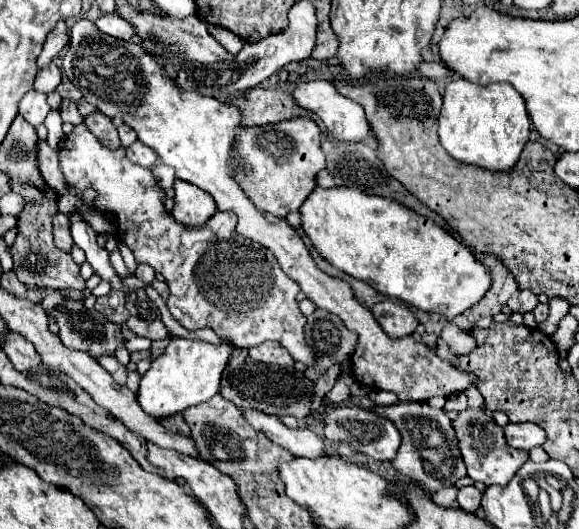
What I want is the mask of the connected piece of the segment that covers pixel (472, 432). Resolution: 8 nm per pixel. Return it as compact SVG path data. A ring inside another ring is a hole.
M466 408L458 412L458 416L452 420L452 426L456 432L462 460L468 468L468 476L474 482L484 482L486 486L492 484L506 486L512 480L512 476L520 470L520 466L528 460L526 450L516 450L506 444L502 428L494 422L492 414L488 414L484 408Z

